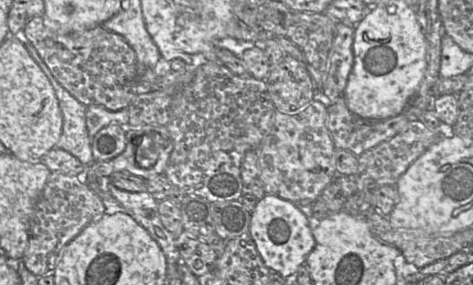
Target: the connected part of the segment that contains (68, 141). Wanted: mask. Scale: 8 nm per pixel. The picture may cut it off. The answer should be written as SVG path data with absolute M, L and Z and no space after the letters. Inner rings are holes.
M20 31L16 36L26 46L31 57L48 78L58 99L63 124L61 137L56 147L69 152L84 165L91 165L95 160L86 126L86 106L73 97L53 77L36 49L27 39L25 32Z

